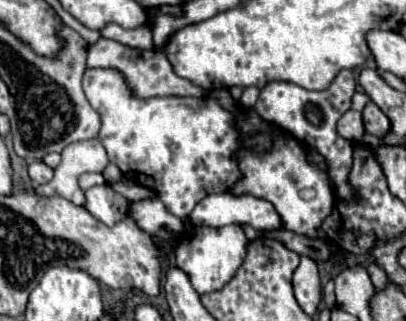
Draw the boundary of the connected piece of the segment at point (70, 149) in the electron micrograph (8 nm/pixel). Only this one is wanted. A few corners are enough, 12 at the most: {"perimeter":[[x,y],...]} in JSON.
{"perimeter":[[97,138],[65,146],[41,196],[81,206],[79,174],[103,172],[109,158]]}

